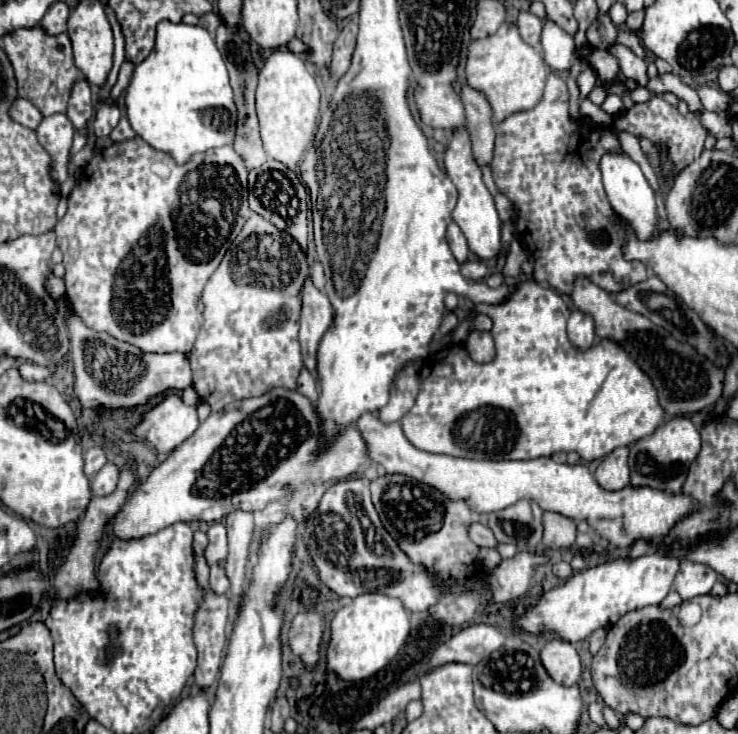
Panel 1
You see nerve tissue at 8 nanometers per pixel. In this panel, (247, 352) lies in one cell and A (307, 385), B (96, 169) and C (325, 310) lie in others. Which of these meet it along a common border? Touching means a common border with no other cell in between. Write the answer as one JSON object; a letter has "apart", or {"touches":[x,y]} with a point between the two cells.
{"A":{"touches":[297,377]},"B":{"touches":[209,278]},"C":{"touches":[299,319]}}

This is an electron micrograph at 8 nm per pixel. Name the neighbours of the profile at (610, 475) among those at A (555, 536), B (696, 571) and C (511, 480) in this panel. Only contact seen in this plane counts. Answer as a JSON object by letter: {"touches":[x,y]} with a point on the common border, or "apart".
{"A":"apart","B":"apart","C":{"touches":[604,488]}}

